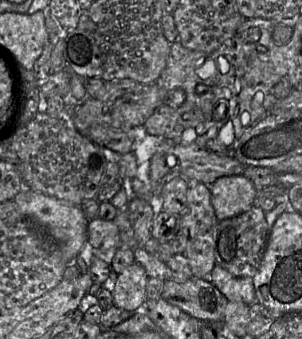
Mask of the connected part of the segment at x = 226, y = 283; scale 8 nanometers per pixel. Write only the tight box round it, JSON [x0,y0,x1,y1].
[209,263,258,306]

